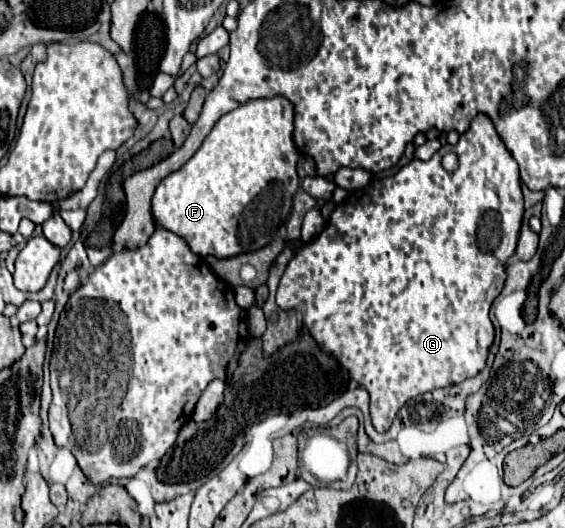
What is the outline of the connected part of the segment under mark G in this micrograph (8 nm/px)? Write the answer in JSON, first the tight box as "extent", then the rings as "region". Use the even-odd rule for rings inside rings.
{"extent":[276,113,524,433],"region":[[[484,113],[476,115],[470,129],[464,135],[460,135],[460,141],[456,145],[444,145],[444,147],[450,147],[450,151],[454,151],[460,161],[460,167],[450,175],[442,167],[442,157],[444,157],[446,149],[438,149],[432,155],[432,159],[428,159],[428,161],[412,159],[396,175],[378,179],[378,181],[370,183],[368,187],[350,193],[336,207],[336,211],[332,213],[330,223],[324,227],[324,231],[314,241],[310,241],[306,247],[302,247],[296,253],[296,257],[288,263],[288,267],[280,279],[278,293],[276,293],[276,303],[282,309],[294,309],[294,311],[302,313],[302,323],[310,331],[310,335],[316,339],[316,343],[326,353],[332,353],[340,361],[340,365],[350,371],[350,377],[354,381],[358,381],[362,387],[368,389],[372,425],[378,433],[386,433],[390,429],[396,413],[408,399],[412,399],[420,393],[438,389],[438,387],[462,383],[464,379],[474,377],[484,369],[486,359],[488,359],[488,349],[492,347],[492,341],[494,341],[494,325],[488,317],[488,311],[490,311],[492,301],[502,291],[502,285],[506,281],[504,263],[514,253],[518,233],[520,233],[520,223],[522,223],[522,215],[524,215],[524,199],[522,199],[522,189],[520,189],[518,163],[512,157],[512,153],[504,147],[504,141],[500,139],[500,135],[496,135],[496,129],[492,127],[492,119],[488,119],[488,115],[484,115]],[[482,229],[490,231],[490,247],[488,247],[488,243],[482,243],[482,237],[480,237]]]}

